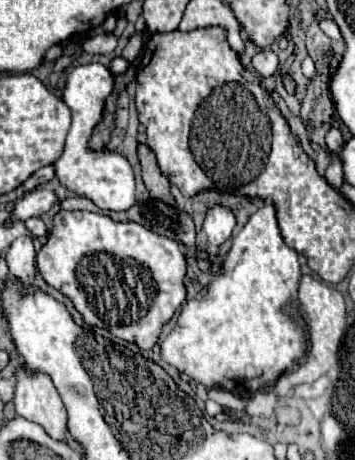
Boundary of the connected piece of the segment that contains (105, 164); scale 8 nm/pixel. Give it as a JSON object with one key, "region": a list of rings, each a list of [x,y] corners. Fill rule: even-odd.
{"region":[[[91,62],[85,66],[77,66],[67,74],[67,82],[63,88],[61,100],[71,108],[71,130],[67,134],[65,150],[59,160],[53,164],[55,176],[67,190],[77,196],[89,198],[101,210],[127,210],[135,204],[135,174],[129,160],[113,150],[95,152],[89,148],[91,134],[95,126],[103,118],[103,108],[107,96],[113,94],[113,74],[103,64]]]}

